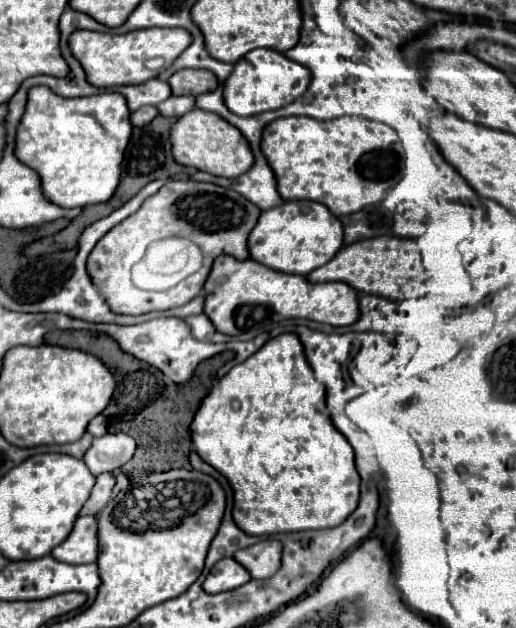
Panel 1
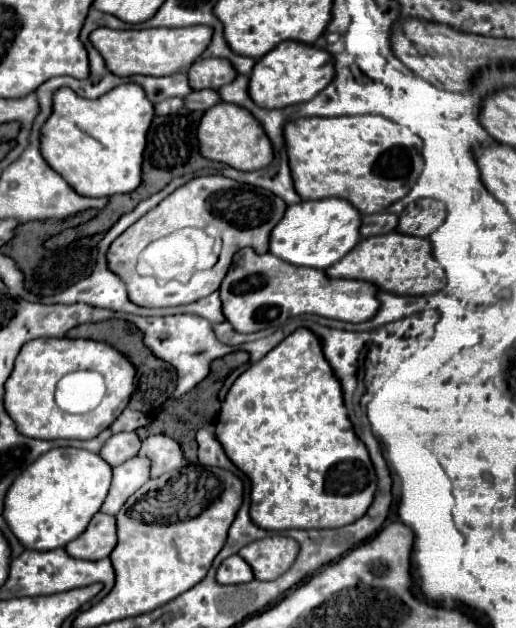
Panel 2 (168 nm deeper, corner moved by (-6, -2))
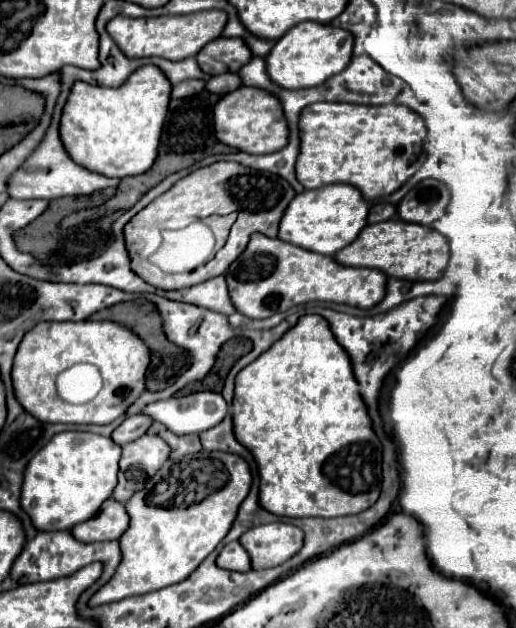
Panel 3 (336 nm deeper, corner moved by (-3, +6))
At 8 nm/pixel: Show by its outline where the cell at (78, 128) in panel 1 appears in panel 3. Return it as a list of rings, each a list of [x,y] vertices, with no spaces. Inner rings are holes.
[[[143,65],[121,87],[115,89],[77,81],[63,109],[61,129],[59,129],[67,153],[73,155],[75,163],[107,177],[123,179],[123,177],[145,173],[147,169],[151,169],[153,161],[157,159],[157,145],[161,141],[161,127],[165,123],[165,113],[169,109],[171,89],[173,89],[171,81],[155,65]]]

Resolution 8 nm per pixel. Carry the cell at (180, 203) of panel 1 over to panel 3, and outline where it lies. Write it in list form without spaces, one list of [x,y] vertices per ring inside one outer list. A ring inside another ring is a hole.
[[[217,161],[213,165],[201,167],[191,175],[183,177],[181,181],[177,181],[165,195],[157,197],[125,225],[125,243],[131,253],[131,267],[141,279],[149,281],[159,289],[191,287],[211,277],[217,277],[225,273],[227,267],[245,251],[251,233],[259,231],[267,237],[277,237],[279,221],[287,205],[293,201],[293,197],[295,197],[295,189],[283,177],[277,177],[273,173],[255,171],[235,161]],[[229,213],[237,213],[237,221],[229,231],[227,243],[203,267],[197,267],[189,273],[165,273],[149,261],[149,255],[155,253],[161,245],[161,231],[185,229],[188,227],[189,217],[205,219],[211,215],[229,215]]]

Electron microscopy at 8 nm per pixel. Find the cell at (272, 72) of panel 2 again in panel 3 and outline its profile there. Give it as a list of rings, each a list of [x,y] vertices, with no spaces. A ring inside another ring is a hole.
[[[303,21],[291,27],[271,49],[271,53],[265,57],[269,77],[285,87],[285,89],[303,89],[303,87],[317,87],[325,79],[341,73],[353,55],[353,43],[355,37],[333,25],[323,25],[317,21]]]

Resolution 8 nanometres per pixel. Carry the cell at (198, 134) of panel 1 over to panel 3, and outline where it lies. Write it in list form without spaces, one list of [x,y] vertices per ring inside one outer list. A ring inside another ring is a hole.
[[[245,85],[221,97],[221,101],[215,105],[215,133],[221,143],[253,155],[275,153],[289,141],[289,127],[281,101],[265,89]]]

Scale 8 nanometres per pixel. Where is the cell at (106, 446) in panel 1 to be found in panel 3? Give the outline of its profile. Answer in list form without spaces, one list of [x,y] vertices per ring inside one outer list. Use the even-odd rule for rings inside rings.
[[[137,413],[127,417],[115,431],[113,431],[113,441],[119,445],[125,445],[129,441],[139,439],[141,435],[147,433],[147,429],[153,425],[153,419],[149,419],[145,413]]]

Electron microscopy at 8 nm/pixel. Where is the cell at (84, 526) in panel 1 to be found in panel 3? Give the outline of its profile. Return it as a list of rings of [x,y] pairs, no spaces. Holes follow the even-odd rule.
[[[109,499],[101,505],[99,513],[81,525],[75,525],[71,531],[75,539],[93,543],[93,541],[113,541],[119,539],[129,527],[129,515],[125,503]]]

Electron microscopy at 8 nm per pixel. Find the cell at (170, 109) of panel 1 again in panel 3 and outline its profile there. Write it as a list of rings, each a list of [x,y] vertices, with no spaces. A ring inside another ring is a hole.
[[[221,73],[221,75],[211,77],[209,83],[207,83],[207,91],[219,93],[219,95],[231,93],[237,87],[241,87],[241,77],[237,73]]]

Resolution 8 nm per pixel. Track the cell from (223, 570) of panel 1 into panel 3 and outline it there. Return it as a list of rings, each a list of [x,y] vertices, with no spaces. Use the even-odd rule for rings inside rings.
[[[231,541],[221,549],[221,553],[217,557],[217,565],[221,569],[229,569],[229,571],[249,571],[251,569],[249,555],[239,541]]]

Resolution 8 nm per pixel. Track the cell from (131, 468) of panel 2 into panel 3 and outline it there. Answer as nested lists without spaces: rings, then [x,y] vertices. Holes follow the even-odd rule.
[[[143,435],[123,447],[119,461],[119,483],[113,491],[113,499],[127,503],[129,497],[141,491],[149,477],[153,477],[161,465],[169,459],[171,447],[157,435]]]

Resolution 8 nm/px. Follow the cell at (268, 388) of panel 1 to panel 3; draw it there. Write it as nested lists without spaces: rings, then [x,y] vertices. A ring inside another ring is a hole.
[[[303,315],[295,327],[291,327],[279,341],[275,341],[263,355],[259,355],[253,363],[249,363],[245,369],[239,371],[235,379],[235,399],[231,405],[233,411],[233,423],[235,423],[235,437],[239,443],[243,443],[255,457],[259,467],[259,503],[267,511],[283,517],[341,517],[341,515],[357,515],[365,509],[369,509],[381,495],[381,457],[383,457],[383,445],[379,437],[373,431],[371,417],[367,413],[367,405],[359,395],[359,385],[355,381],[351,359],[347,351],[337,343],[335,335],[331,333],[329,321],[325,321],[321,315]]]

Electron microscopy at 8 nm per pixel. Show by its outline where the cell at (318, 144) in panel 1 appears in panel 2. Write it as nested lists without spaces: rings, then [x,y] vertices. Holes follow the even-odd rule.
[[[356,115],[356,117],[302,117],[284,125],[284,143],[288,165],[294,179],[294,189],[302,199],[340,197],[350,201],[362,215],[378,213],[400,197],[404,197],[416,183],[422,171],[422,141],[406,127],[384,119],[382,115]]]

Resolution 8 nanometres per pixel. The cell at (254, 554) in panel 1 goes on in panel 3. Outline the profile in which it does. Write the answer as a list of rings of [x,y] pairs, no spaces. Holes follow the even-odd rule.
[[[277,521],[249,529],[239,543],[247,549],[253,569],[267,569],[285,563],[303,547],[303,531]]]

